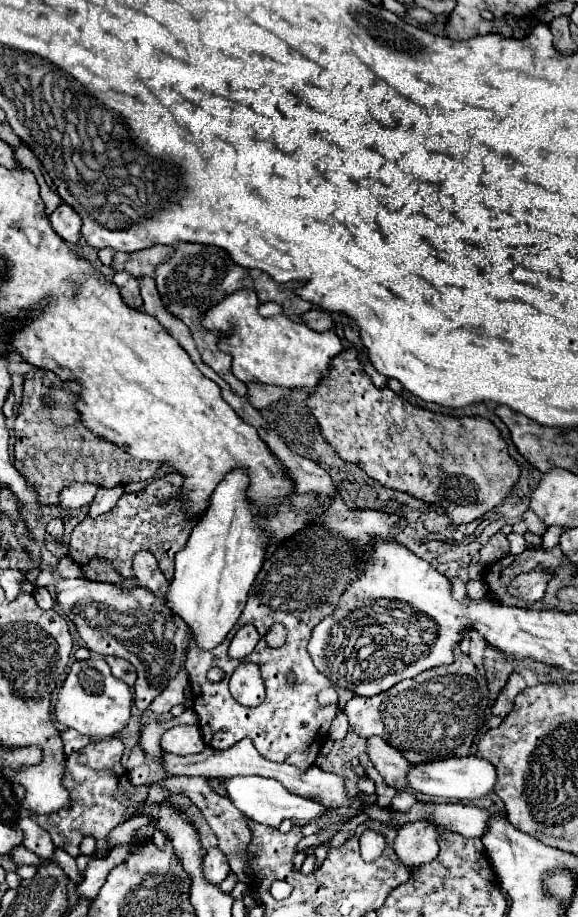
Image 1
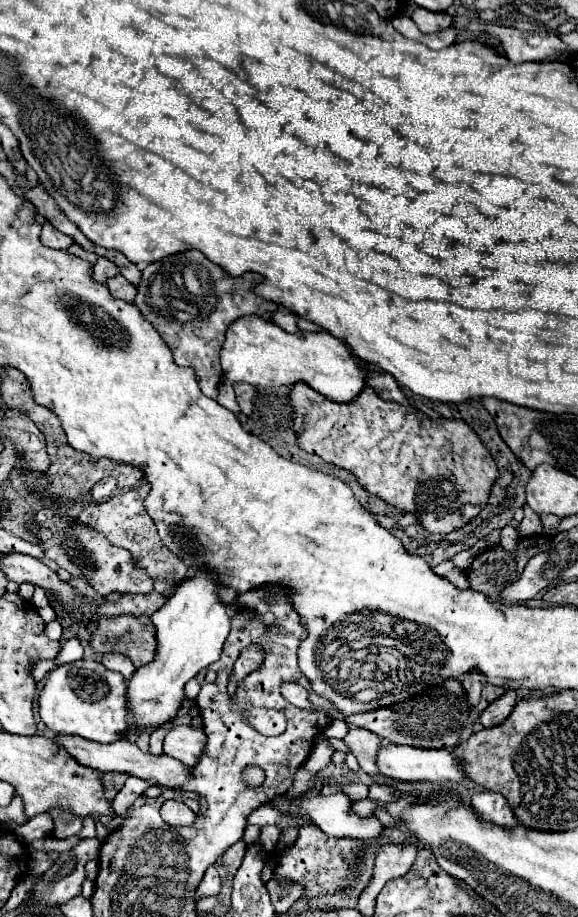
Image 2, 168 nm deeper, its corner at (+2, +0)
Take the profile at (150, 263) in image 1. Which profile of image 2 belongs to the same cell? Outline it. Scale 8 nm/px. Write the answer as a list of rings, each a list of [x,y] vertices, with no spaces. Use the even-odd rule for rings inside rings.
[[[98,258],[96,264],[92,266],[92,278],[96,278],[96,282],[100,282],[100,284],[104,284],[108,278],[112,278],[116,274],[120,274],[120,270],[108,258]]]

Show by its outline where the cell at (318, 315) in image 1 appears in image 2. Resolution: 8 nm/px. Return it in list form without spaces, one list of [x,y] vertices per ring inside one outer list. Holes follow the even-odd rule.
[[[278,308],[278,310],[272,314],[272,318],[270,318],[270,322],[274,322],[276,326],[280,326],[280,328],[286,330],[286,332],[298,332],[296,320],[298,320],[298,316],[296,316],[296,314],[290,314],[286,308]]]

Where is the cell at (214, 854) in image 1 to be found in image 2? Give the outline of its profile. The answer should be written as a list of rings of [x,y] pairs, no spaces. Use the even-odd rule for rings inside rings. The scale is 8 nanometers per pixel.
[[[210,866],[202,878],[202,882],[198,884],[198,890],[196,890],[202,898],[206,896],[216,896],[220,892],[220,876],[218,876],[218,870],[214,866]]]

